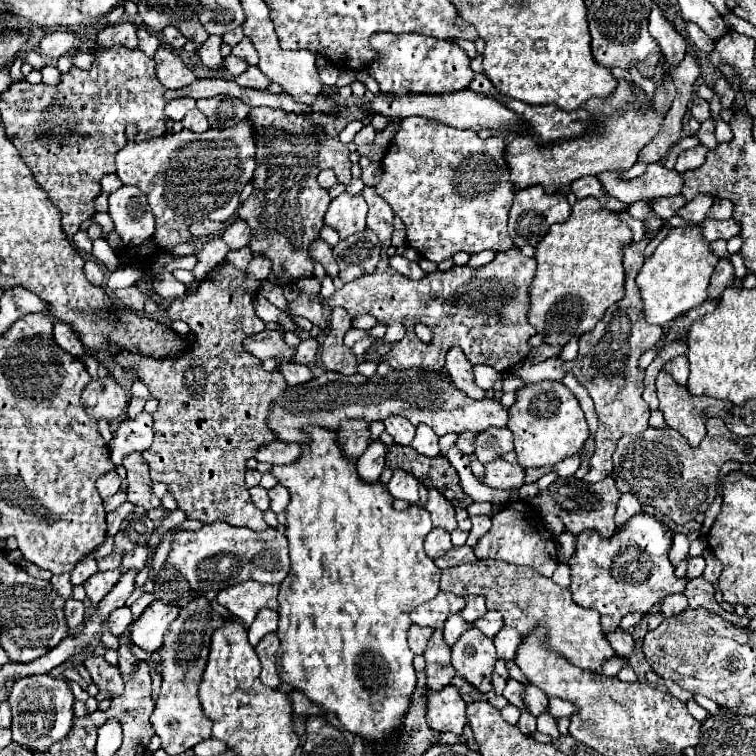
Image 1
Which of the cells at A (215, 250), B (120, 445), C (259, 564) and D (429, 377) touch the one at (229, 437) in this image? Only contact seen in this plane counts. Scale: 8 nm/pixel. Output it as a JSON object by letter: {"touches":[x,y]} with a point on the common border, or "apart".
{"A":{"touches":[210,270]},"B":{"touches":[152,432]},"C":{"touches":[236,526]},"D":{"touches":[268,412]}}

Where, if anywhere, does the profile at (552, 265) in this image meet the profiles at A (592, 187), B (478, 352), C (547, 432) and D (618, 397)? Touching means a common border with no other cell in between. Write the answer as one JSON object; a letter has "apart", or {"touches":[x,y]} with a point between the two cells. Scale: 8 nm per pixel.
{"A":{"touches":[594,198]},"B":{"touches":[529,297]},"C":"apart","D":{"touches":[623,287]}}

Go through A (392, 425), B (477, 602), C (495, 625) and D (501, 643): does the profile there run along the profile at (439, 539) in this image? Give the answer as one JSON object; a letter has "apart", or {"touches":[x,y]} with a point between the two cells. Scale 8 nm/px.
{"A":"apart","B":"apart","C":"apart","D":"apart"}

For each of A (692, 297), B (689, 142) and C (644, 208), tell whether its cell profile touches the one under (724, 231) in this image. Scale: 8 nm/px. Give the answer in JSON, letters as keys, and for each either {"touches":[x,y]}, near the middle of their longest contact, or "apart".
{"A":{"touches":[703,234]},"B":"apart","C":"apart"}

